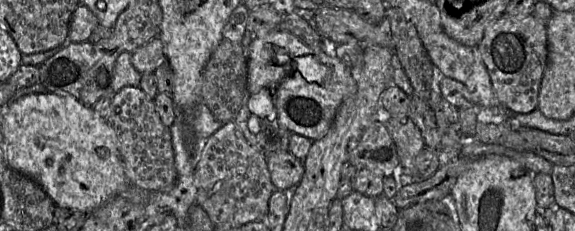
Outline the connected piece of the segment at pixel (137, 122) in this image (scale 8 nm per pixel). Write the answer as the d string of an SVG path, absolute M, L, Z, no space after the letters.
M138 86L123 87L112 98L107 123L115 132L130 188L143 192L170 191L177 180L171 134L156 112L154 100Z

